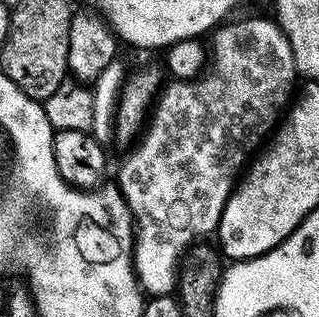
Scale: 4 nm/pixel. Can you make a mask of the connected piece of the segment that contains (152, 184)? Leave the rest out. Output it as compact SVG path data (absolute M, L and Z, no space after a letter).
M250 17L247 21L233 21L223 23L213 30L212 38L214 37L214 42L209 42L208 45L208 64L197 77L188 81L171 80L159 92L152 106L152 112L141 130L140 140L133 146L135 149L123 159L122 166L118 169L116 184L118 190L124 195L130 214L134 217L134 228L136 230L134 235L134 273L138 276L138 285L141 287L143 294L150 297L168 297L175 292L180 276L178 264L181 263L182 256L186 253L186 248L193 241L198 241L201 237L208 236L209 233L211 236L217 230L225 204L228 203L231 193L234 192L236 182L247 164L248 158L246 159L246 156L254 148L257 150L271 136L272 130L279 124L283 114L287 112L288 106L296 93L294 80L297 79L298 81L300 74L296 67L296 59L292 55L292 43L288 43L288 39L284 35L284 31L279 27L277 20L270 18L269 21L266 17Z

